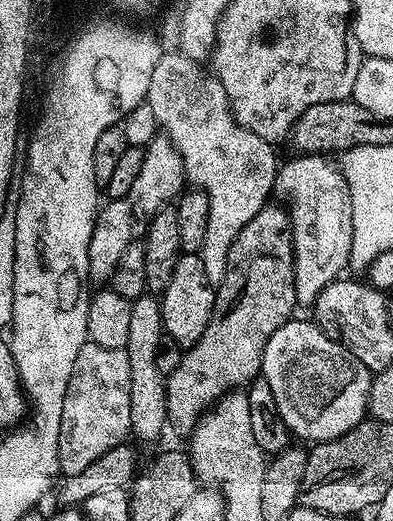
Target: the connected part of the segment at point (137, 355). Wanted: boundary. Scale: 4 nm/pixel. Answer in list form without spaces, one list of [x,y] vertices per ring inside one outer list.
[[[146,293],[138,299],[132,300],[131,330],[127,336],[127,345],[123,348],[131,361],[131,431],[135,436],[142,435],[145,439],[157,439],[161,430],[167,427],[167,416],[165,414],[165,385],[166,376],[159,373],[159,365],[155,365],[155,357],[159,353],[159,341],[163,334],[161,325],[161,300],[156,294]]]

